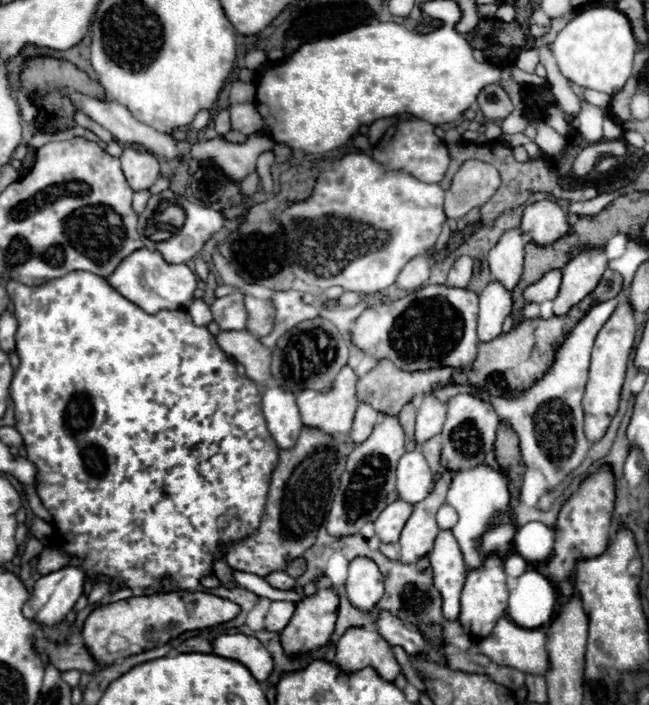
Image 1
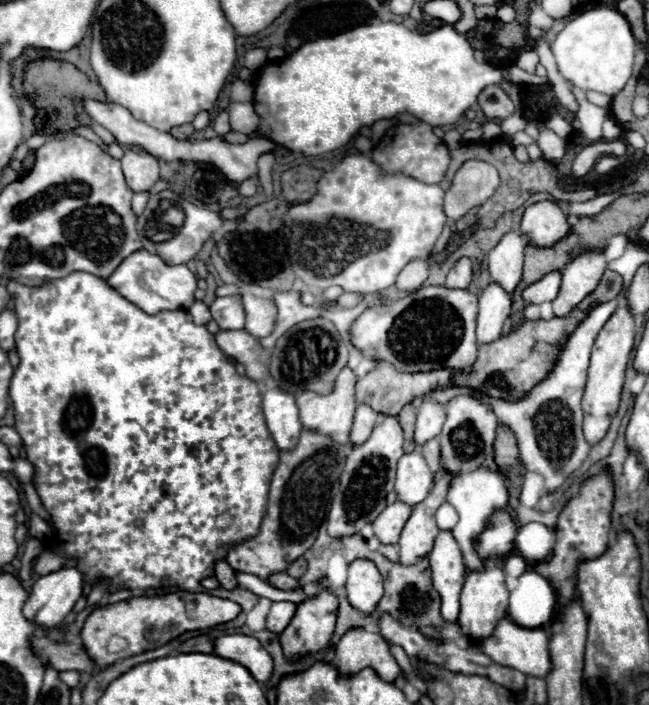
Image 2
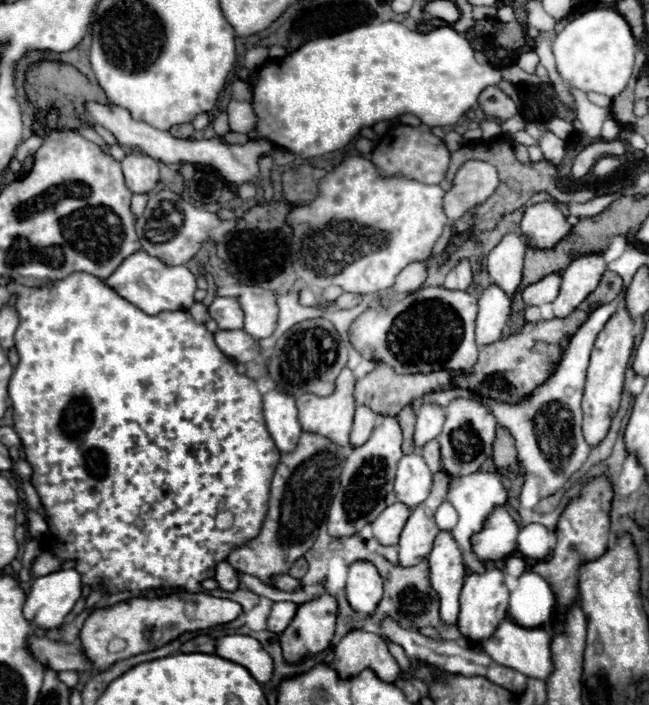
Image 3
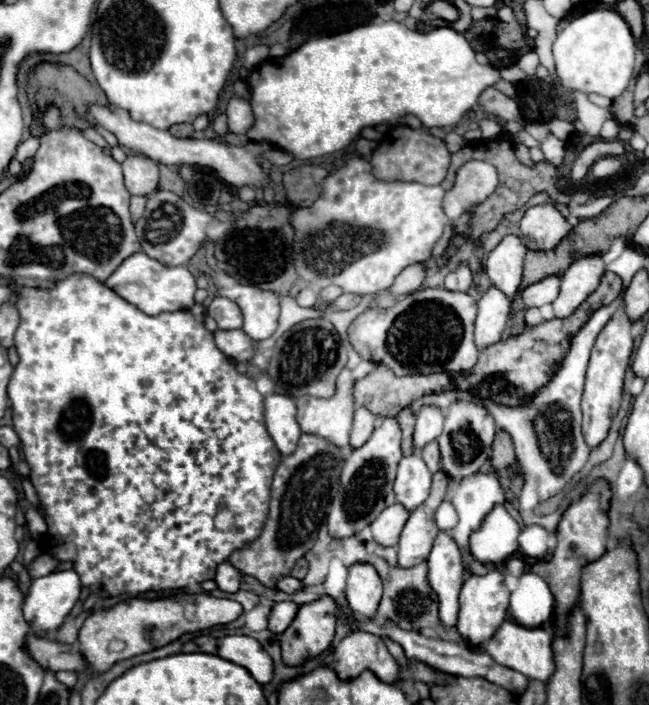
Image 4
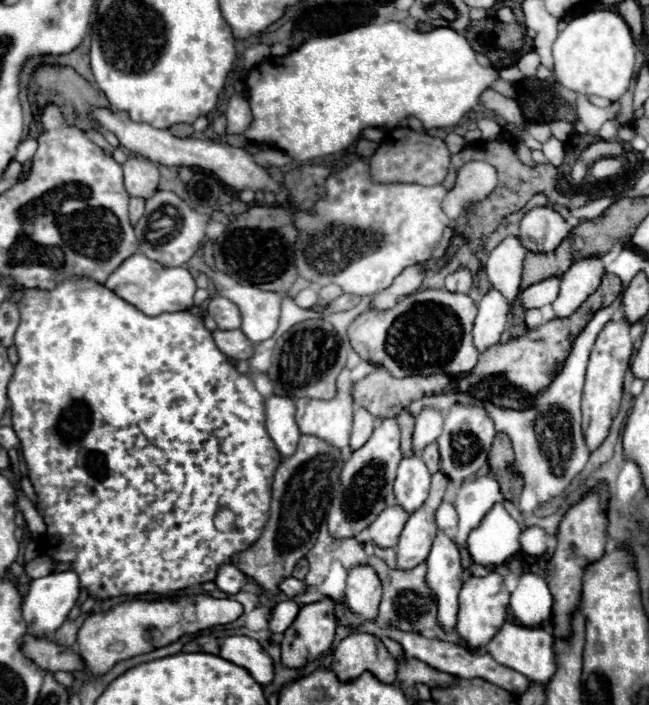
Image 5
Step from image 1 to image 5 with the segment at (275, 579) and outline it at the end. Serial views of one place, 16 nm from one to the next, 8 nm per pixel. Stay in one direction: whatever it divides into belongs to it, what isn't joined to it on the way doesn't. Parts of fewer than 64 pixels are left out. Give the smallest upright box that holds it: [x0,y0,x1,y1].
[278,578,306,596]

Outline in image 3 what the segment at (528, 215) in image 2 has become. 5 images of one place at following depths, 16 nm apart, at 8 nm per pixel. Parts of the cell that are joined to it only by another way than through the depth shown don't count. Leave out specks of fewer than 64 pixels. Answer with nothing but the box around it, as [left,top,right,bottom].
[520,202,572,248]

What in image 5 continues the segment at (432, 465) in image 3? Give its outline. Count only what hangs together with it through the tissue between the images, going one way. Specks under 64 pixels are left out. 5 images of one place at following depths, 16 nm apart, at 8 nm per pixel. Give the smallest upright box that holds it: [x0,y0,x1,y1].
[422,442,440,474]

